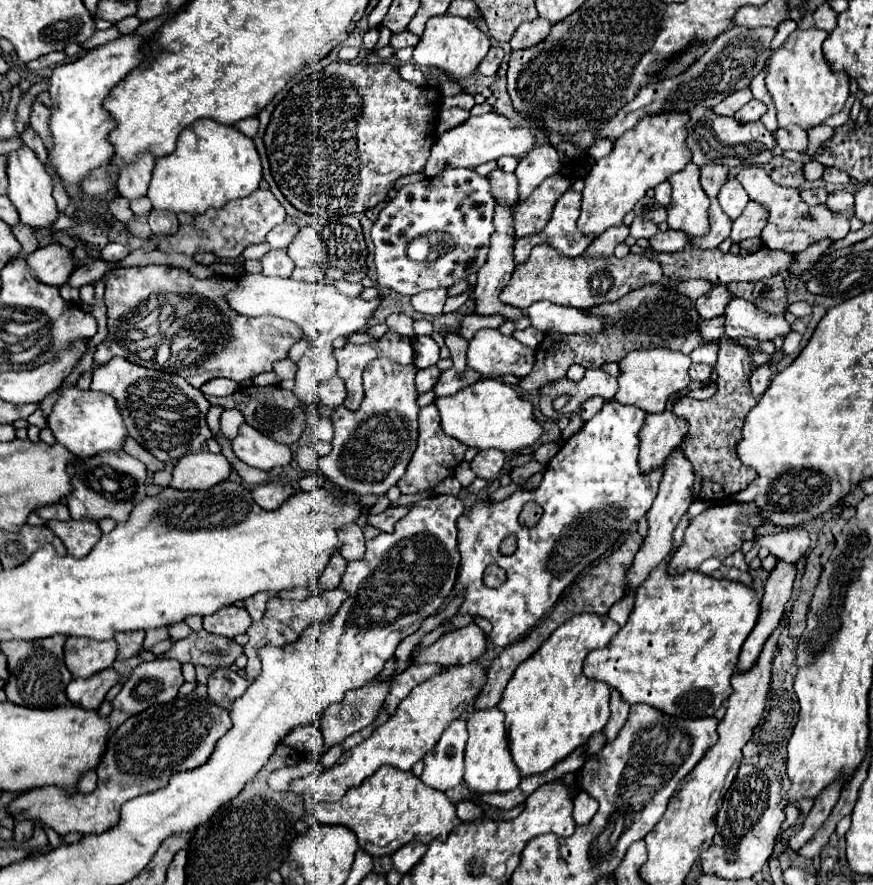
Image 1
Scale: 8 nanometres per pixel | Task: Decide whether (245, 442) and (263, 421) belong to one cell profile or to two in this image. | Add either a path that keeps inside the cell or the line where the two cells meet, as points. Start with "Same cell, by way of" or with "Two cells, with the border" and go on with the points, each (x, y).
Two cells, with the border (245, 422), (260, 431), (260, 433), (293, 448)

